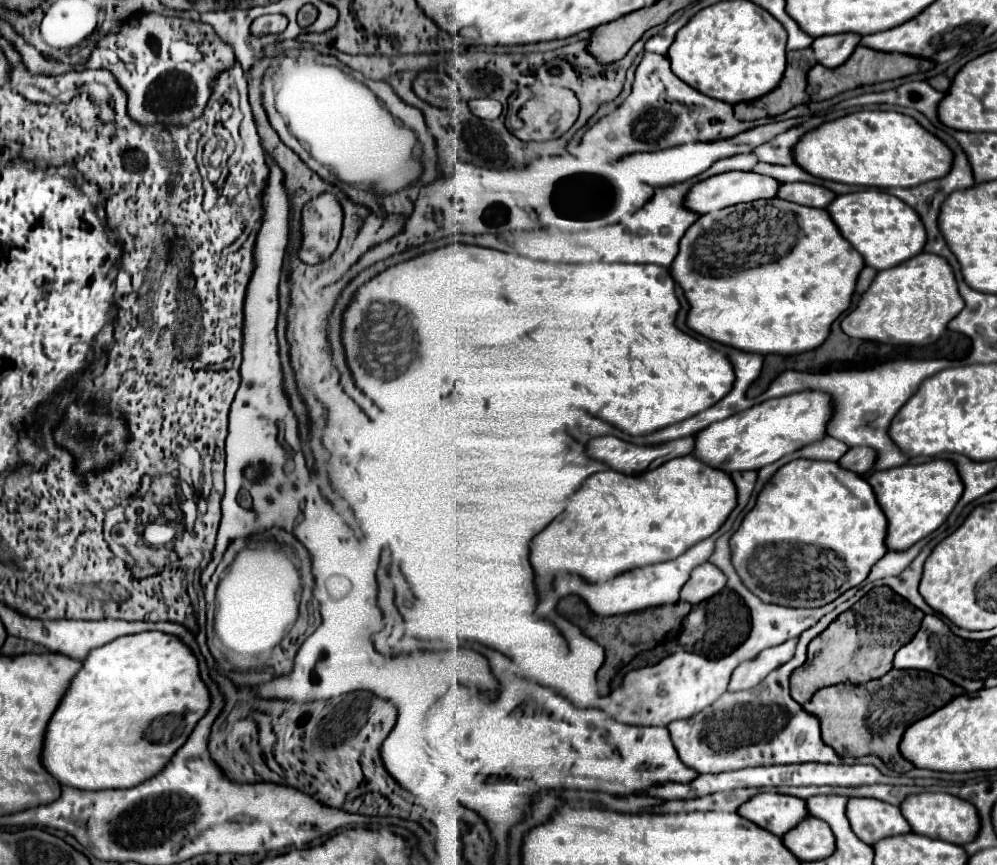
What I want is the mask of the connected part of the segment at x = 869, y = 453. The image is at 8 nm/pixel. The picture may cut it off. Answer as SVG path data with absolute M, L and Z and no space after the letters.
M852 447L838 463L858 475L866 475L876 463L876 451L872 447Z

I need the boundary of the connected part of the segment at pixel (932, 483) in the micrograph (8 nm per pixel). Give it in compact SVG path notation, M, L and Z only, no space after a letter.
M940 458L919 465L905 464L884 471L874 471L868 477L868 483L872 485L882 511L888 515L886 545L890 551L904 551L938 529L964 491L956 465Z

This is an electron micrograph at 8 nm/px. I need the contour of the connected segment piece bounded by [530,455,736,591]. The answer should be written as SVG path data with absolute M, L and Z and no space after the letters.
M694 455L676 457L644 475L624 475L612 469L600 471L588 477L572 495L572 511L564 511L534 537L530 561L536 571L536 583L546 591L558 573L576 573L592 583L600 583L636 567L668 561L682 555L698 541L714 535L734 507L736 485L732 483L732 477L726 471L708 467L708 463L700 463Z

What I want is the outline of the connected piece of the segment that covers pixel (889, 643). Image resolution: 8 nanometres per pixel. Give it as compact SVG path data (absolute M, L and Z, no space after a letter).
M874 587L846 613L838 615L826 631L812 639L804 667L792 671L792 699L804 705L822 687L838 683L860 685L884 677L892 669L896 651L920 629L922 617L924 613L918 607L912 607L890 587Z

